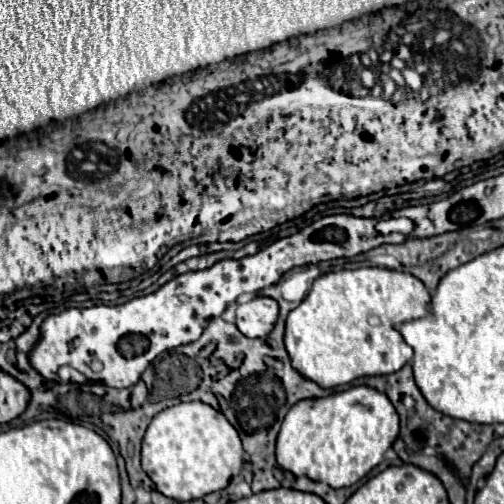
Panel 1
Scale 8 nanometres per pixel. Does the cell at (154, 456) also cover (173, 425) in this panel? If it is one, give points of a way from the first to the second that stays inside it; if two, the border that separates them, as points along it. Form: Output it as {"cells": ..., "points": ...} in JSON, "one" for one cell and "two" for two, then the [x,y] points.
{"cells":"one","points":[[165,443]]}

